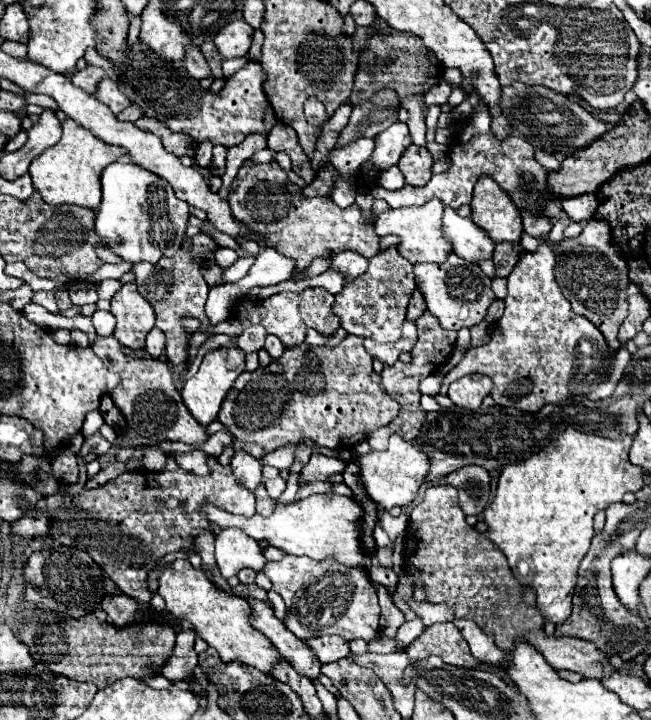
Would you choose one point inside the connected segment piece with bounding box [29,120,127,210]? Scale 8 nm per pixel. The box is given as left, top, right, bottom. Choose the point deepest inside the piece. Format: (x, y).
(69, 173)

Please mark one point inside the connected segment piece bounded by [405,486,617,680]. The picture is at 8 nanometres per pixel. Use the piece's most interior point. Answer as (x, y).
(455, 564)

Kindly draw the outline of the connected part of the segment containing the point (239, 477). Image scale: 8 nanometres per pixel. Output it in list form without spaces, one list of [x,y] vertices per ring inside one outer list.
[[[243,450],[235,452],[235,456],[231,458],[231,470],[235,474],[235,480],[239,484],[243,484],[245,488],[249,488],[251,492],[263,480],[261,462],[257,458],[253,458],[249,452],[243,452]]]

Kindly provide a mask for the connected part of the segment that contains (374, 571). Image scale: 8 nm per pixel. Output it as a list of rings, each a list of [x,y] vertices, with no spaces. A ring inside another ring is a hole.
[[[315,494],[309,496],[305,500],[299,502],[291,502],[287,506],[277,506],[275,512],[267,518],[255,514],[251,518],[245,516],[235,516],[229,514],[221,508],[215,508],[213,504],[207,504],[205,514],[209,518],[209,522],[213,522],[219,528],[241,528],[247,536],[255,538],[257,542],[265,540],[271,546],[293,554],[293,556],[309,556],[317,562],[321,560],[337,560],[339,564],[351,566],[351,568],[361,568],[367,572],[367,578],[383,588],[387,588],[389,594],[395,594],[397,590],[397,574],[395,570],[389,566],[381,566],[381,562],[373,556],[369,556],[367,552],[361,552],[361,506],[355,504],[355,500],[349,500],[345,496],[333,496],[329,498],[327,494]]]

